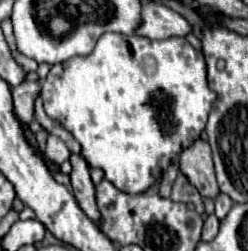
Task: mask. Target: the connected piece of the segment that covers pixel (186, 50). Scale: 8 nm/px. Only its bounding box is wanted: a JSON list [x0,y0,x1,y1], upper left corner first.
[41,33,217,195]

